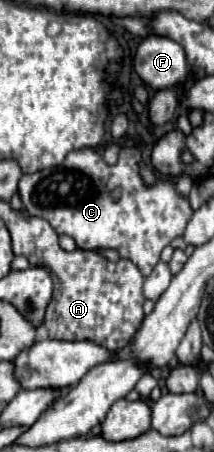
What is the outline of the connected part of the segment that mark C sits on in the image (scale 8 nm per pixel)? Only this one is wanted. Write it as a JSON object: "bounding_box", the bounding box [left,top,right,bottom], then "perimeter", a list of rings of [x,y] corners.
{"bounding_box":[19,147,193,277],"perimeter":[[[133,147],[121,149],[117,165],[107,165],[103,157],[93,149],[71,151],[61,165],[37,171],[33,175],[23,175],[19,181],[19,195],[29,215],[47,219],[59,235],[73,237],[79,249],[117,249],[123,259],[135,263],[143,277],[147,277],[157,265],[161,249],[169,245],[175,237],[183,235],[193,211],[189,201],[175,193],[175,185],[171,179],[157,179],[155,185],[145,187],[139,175],[139,163],[141,153]]]}

